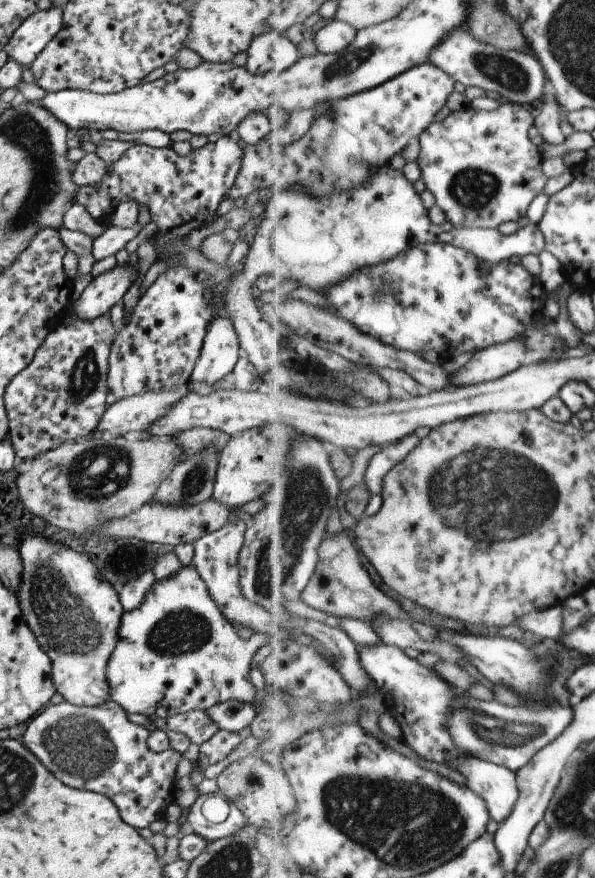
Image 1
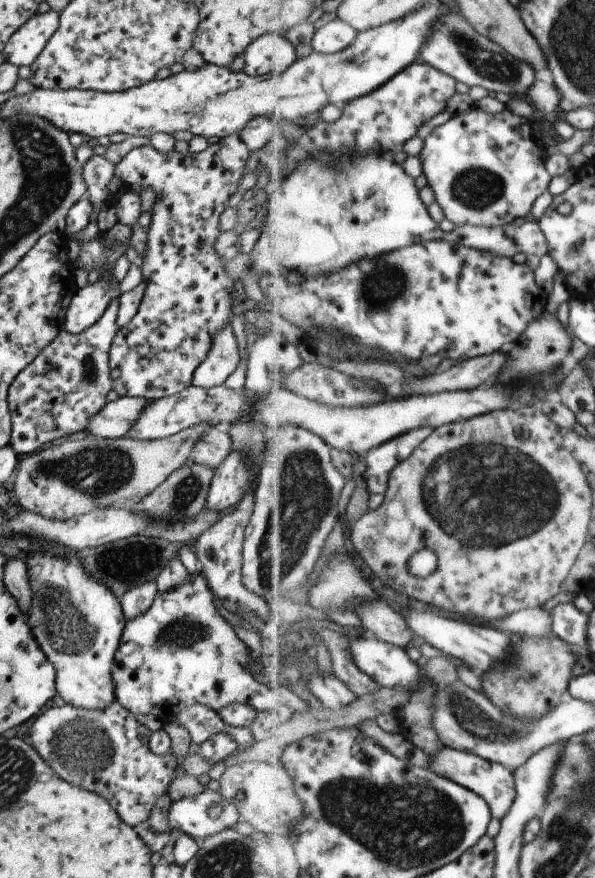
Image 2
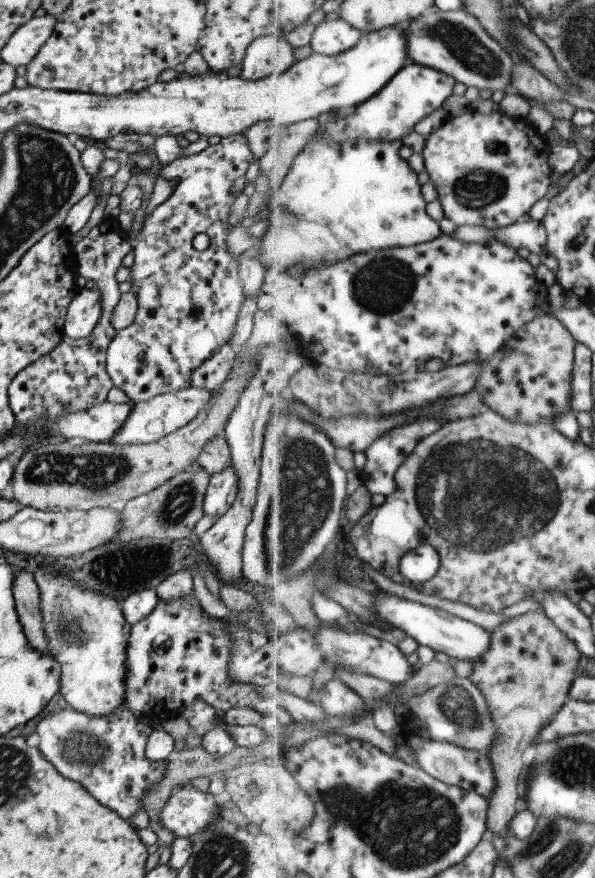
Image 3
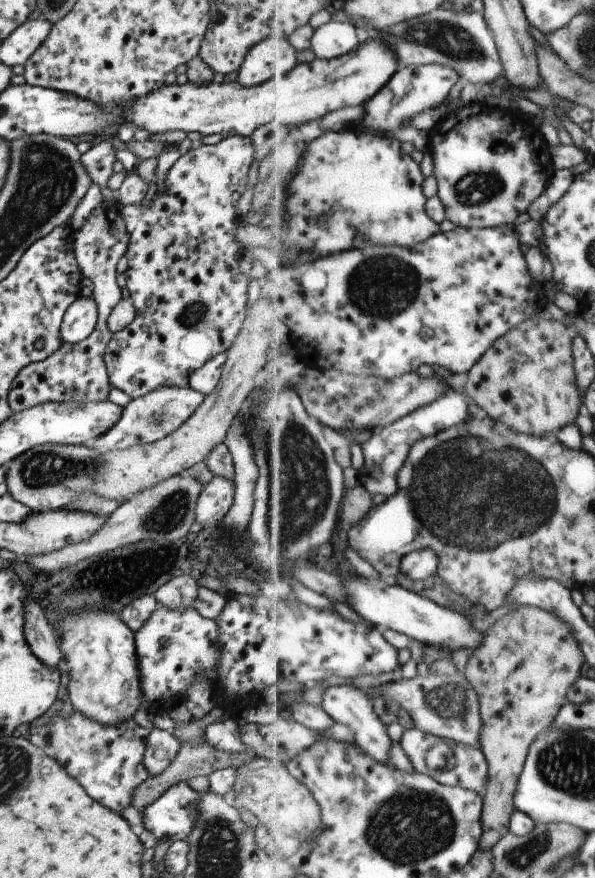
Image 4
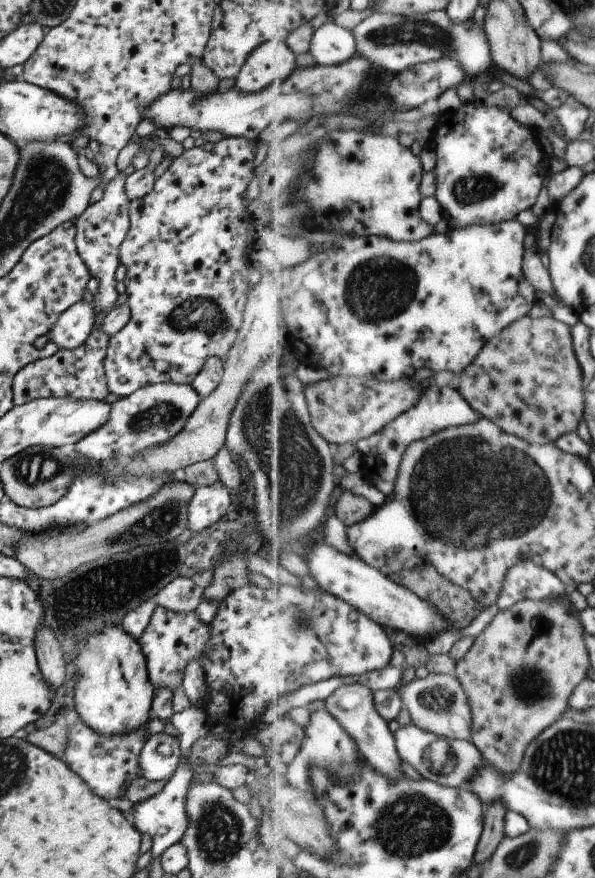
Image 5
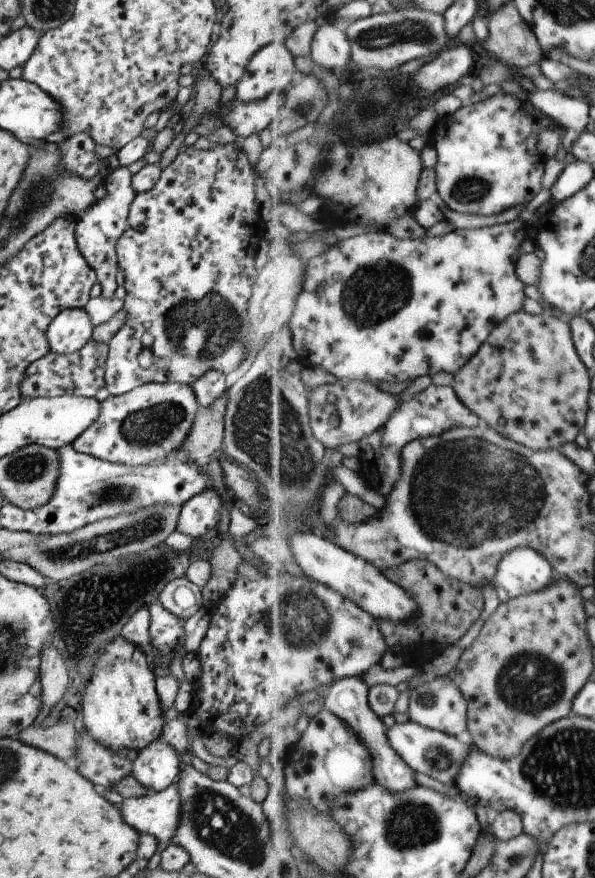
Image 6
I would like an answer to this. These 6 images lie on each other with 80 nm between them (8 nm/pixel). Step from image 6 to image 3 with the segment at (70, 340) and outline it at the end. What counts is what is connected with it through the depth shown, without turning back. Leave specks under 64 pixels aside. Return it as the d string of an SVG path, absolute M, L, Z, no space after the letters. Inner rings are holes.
M83 287L67 308L62 335L73 340L89 336L100 315L99 292Z

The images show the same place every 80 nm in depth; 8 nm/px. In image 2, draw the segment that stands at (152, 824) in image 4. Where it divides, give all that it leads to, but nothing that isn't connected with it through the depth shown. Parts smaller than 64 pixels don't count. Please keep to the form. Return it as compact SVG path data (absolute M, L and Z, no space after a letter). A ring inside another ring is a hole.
M207 787L204 788L204 792L199 792L191 798L187 796L175 802L171 801L167 811L170 829L176 828L195 840L207 838L225 828L235 828L237 820L239 814L235 806L221 798L218 792L212 792ZM215 802L223 810L217 820L207 816L207 808Z

